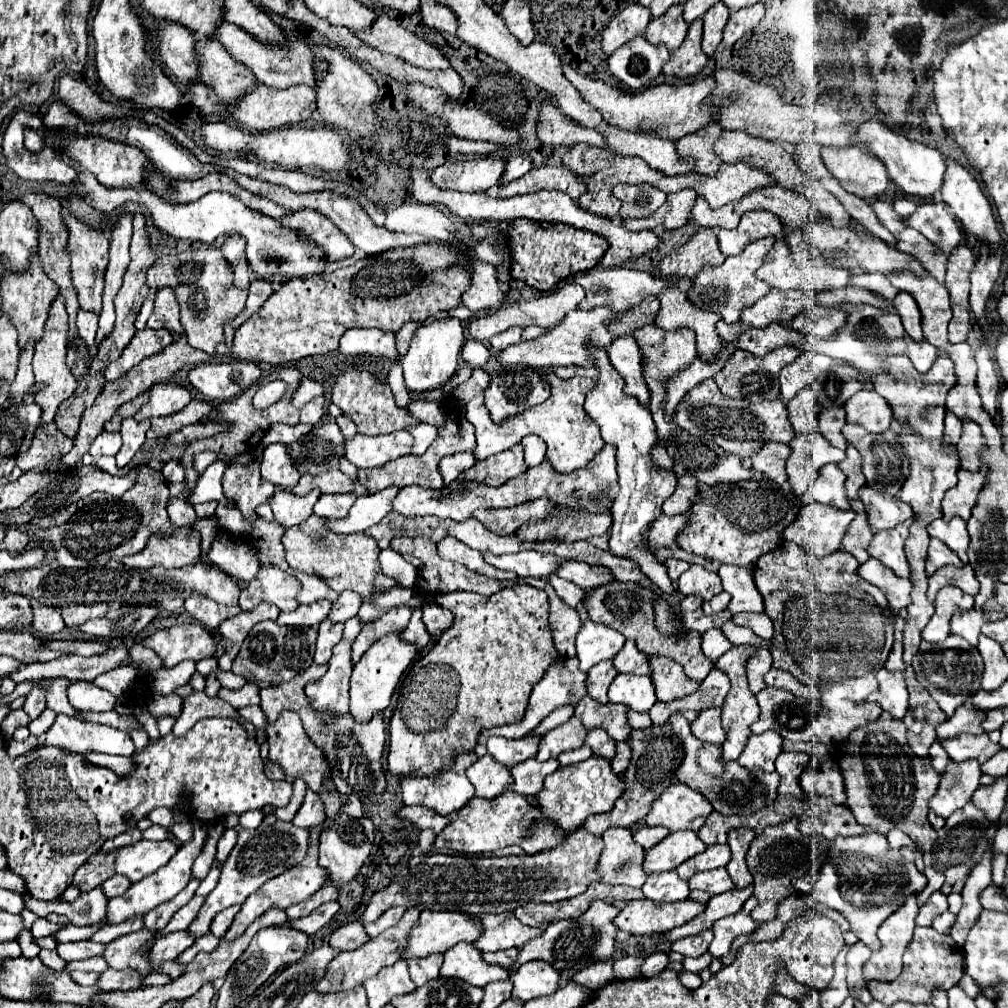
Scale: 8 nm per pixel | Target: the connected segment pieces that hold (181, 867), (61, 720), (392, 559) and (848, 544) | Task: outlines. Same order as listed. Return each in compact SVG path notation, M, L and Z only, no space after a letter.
M193 821L193 837L191 837L191 841L185 843L185 845L181 845L181 849L173 855L173 859L165 867L161 867L161 871L149 875L149 879L141 879L141 883L133 883L125 895L121 895L117 899L109 899L109 905L107 905L107 923L115 925L115 923L123 923L123 921L127 921L131 917L147 915L157 905L173 899L189 883L193 861L201 853L205 837L207 837L207 823Z
M57 715L55 723L51 725L49 731L45 731L41 737L29 737L27 741L23 743L17 743L17 741L9 741L7 745L7 753L15 759L19 755L25 755L41 745L53 745L53 747L59 747L63 753L67 755L73 755L73 753L87 753L87 751L99 751L99 753L107 753L107 755L125 755L125 757L131 757L135 753L135 745L133 741L129 739L129 734L121 733L117 729L111 729L107 725L99 725L99 723L87 723L87 721L79 721L79 719L73 719L73 717L67 717L67 715Z
M387 547L387 549L381 550L379 562L383 575L393 577L403 587L413 589L413 581L417 579L417 569L401 553L397 553L391 547Z
M849 499L849 505L851 509L857 513L857 517L853 519L853 523L849 525L849 531L845 535L845 543L843 543L843 549L851 555L855 555L855 559L859 563L865 563L871 555L867 553L869 545L871 545L871 539L873 539L873 529L869 529L869 523L867 523L867 511L863 507L863 503L859 499Z

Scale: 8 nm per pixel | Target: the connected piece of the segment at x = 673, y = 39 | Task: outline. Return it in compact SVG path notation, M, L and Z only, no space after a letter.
M673 5L661 17L651 19L645 29L645 39L653 45L665 45L669 51L675 51L683 43L687 31L687 23L683 21L681 13L683 7Z

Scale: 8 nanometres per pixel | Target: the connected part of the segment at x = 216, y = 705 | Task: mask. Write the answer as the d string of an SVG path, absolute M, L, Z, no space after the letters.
M193 693L191 697L185 699L183 713L179 717L179 725L173 727L173 735L175 737L183 735L185 731L189 731L203 717L227 717L227 719L235 719L237 723L241 723L241 727L245 731L249 731L249 735L253 739L257 739L253 723L249 723L247 719L243 719L235 707L231 707L227 701L223 701L219 697L209 699L205 693Z

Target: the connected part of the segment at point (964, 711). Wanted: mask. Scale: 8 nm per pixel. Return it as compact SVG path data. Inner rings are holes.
M965 703L956 709L951 719L937 726L937 737L939 740L945 740L961 735L961 733L981 735L985 733L985 729L981 727L983 719L985 719L985 711L973 708L971 703Z

